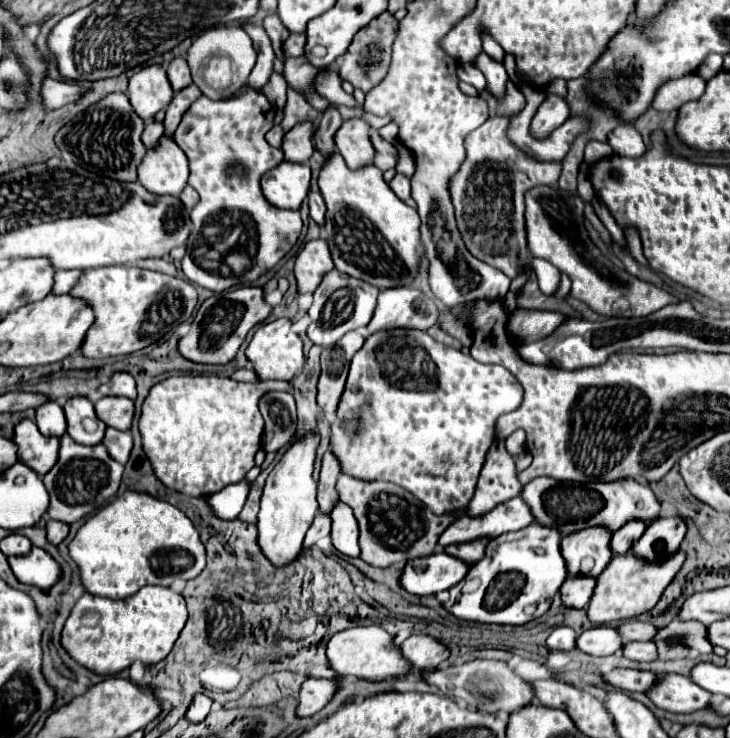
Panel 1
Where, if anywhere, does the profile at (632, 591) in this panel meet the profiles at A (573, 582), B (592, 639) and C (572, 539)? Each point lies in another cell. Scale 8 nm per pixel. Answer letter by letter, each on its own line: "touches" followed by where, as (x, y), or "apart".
A: touches (593, 592)
B: touches (605, 623)
C: touches (606, 565)

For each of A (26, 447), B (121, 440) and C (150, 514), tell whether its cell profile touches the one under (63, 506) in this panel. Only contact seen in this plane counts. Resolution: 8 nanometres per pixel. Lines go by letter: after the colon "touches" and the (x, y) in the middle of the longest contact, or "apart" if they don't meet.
A: touches (57, 458)
B: touches (110, 455)
C: touches (101, 506)

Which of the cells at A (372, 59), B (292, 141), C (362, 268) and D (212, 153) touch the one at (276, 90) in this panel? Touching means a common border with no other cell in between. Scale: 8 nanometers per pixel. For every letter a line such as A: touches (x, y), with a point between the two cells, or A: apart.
A: apart
B: apart
C: apart
D: touches (269, 101)

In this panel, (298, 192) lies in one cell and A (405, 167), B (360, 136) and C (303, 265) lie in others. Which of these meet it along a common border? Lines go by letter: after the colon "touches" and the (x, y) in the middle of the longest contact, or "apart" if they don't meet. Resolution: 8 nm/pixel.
A: apart
B: apart
C: apart

